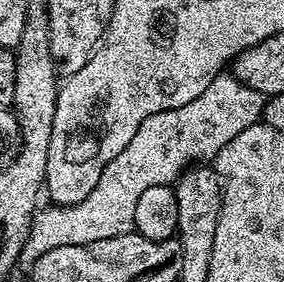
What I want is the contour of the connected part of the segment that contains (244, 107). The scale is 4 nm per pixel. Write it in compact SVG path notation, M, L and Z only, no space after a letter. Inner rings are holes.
M222 72L198 98L191 100L191 104L147 116L147 120L139 124L139 132L131 136L131 144L103 168L99 184L91 188L87 200L79 200L74 206L49 204L46 210L45 207L38 209L33 215L29 239L21 249L20 261L31 264L51 248L90 244L133 232L135 204L139 204L139 196L143 196L147 188L176 183L190 166L216 159L219 151L231 144L243 128L251 128L262 121L266 101L266 95Z

